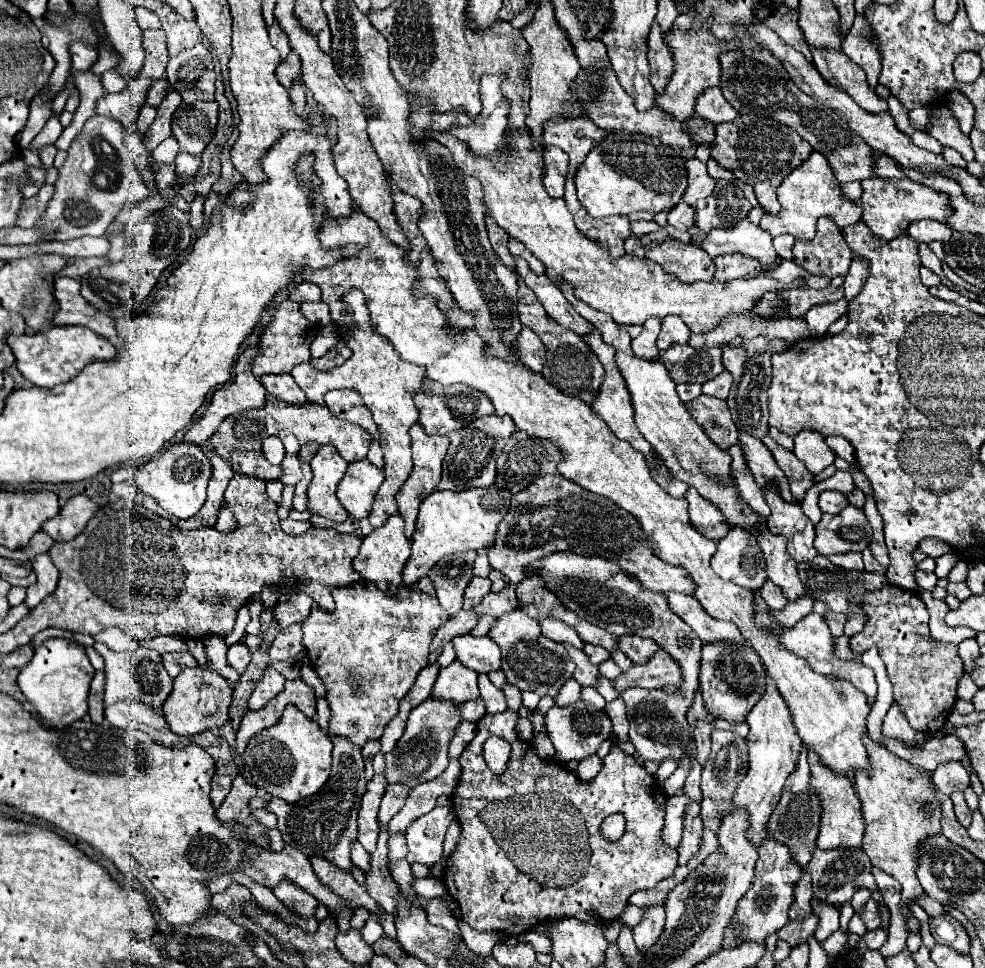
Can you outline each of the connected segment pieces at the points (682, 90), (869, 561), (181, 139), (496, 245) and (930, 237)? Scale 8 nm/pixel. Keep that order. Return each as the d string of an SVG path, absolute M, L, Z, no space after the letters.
M705 20L701 30L693 32L681 32L681 30L669 30L665 34L665 44L673 54L675 60L675 70L665 86L665 90L661 94L655 94L655 106L661 108L665 114L669 114L675 120L685 120L687 116L693 116L693 106L695 106L695 96L699 92L703 92L703 88L709 86L719 86L719 76L721 76L721 68L719 68L719 58L717 54L723 52L723 48L735 48L735 44L731 42L721 42L715 40L715 36L711 36L709 32L711 20Z
M869 548L863 550L863 560L865 560L865 570L867 572L885 572L885 568L873 558L873 554L871 554Z
M217 102L181 104L173 116L171 126L181 152L199 156L215 136Z
M485 212L485 228L487 228L487 234L489 234L489 240L491 240L491 246L495 250L495 254L499 258L507 258L507 242L509 242L509 234L497 226L497 222L493 220L491 212Z
M917 220L917 222L911 222L909 228L907 228L909 236L915 238L917 242L947 242L951 238L951 228L947 228L945 224L937 222L937 220Z

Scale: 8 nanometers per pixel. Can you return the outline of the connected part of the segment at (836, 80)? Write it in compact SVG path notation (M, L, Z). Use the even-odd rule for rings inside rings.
M809 48L813 54L813 64L819 70L819 74L839 88L843 88L855 102L859 102L861 108L867 108L867 112L885 112L887 102L881 100L871 88L867 88L863 70L853 64L843 52L833 48Z

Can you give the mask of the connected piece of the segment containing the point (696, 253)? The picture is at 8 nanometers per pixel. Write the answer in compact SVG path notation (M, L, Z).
M673 238L651 242L645 258L657 262L667 274L683 282L709 282L713 278L713 260L707 252L693 244L681 244Z

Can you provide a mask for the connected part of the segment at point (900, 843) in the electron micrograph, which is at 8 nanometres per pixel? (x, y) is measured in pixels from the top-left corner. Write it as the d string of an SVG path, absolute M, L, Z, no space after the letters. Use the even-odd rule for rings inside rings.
M863 734L863 744L869 754L871 770L853 772L855 790L861 800L865 822L863 850L871 858L873 866L899 880L899 884L903 886L903 900L917 900L917 896L923 894L923 888L915 876L917 846L927 836L937 834L941 824L939 804L931 800L931 788L927 788L927 780L931 780L931 774L897 758L887 748L873 742L867 734Z

